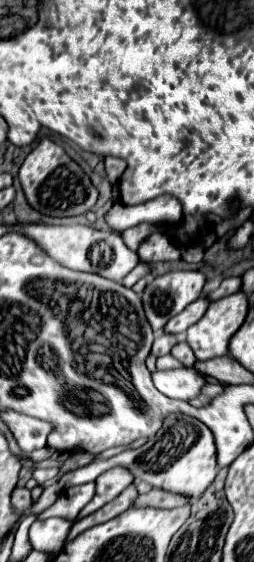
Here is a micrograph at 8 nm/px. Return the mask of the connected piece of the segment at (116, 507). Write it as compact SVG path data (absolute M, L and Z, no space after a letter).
M132 483L132 485L128 485L114 501L106 503L102 509L98 509L98 511L92 513L92 515L88 515L88 517L84 517L84 519L78 519L78 521L72 525L72 531L70 531L70 535L68 535L68 541L74 539L80 531L86 531L88 527L94 527L96 523L104 523L104 521L108 521L110 517L124 513L124 511L132 505L132 501L136 501L136 497L138 497L138 491L134 489L134 483Z

